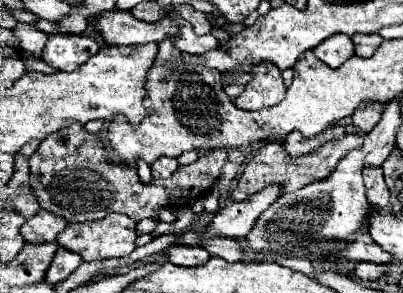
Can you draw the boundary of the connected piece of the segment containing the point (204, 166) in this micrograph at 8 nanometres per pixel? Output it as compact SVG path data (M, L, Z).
M71 125L59 129L59 133L51 133L51 137L47 137L29 157L29 181L41 209L61 215L71 223L97 221L107 217L109 213L125 213L133 221L141 221L147 217L157 219L157 211L165 205L187 205L195 197L205 195L221 175L225 163L227 149L215 149L215 153L201 153L195 163L179 167L179 173L175 173L175 177L141 183L137 169L109 163L105 145L99 135L87 133L83 125Z

